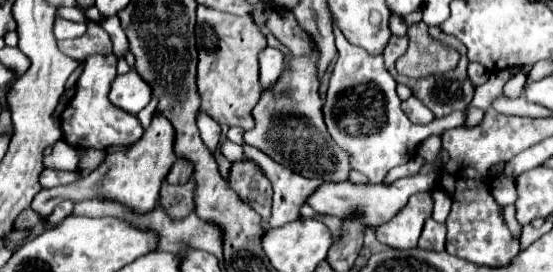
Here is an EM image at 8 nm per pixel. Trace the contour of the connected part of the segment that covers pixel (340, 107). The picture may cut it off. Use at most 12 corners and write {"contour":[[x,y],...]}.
{"contour":[[339,30],[325,124],[381,184],[463,112],[417,126],[383,58]]}

